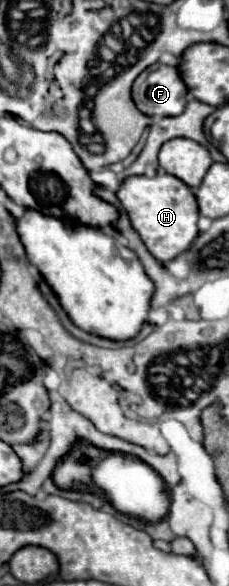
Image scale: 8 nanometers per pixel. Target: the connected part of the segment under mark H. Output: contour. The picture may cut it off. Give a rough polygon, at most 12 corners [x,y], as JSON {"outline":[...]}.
{"outline":[[128,177],[118,199],[162,263],[200,233],[182,179]]}

